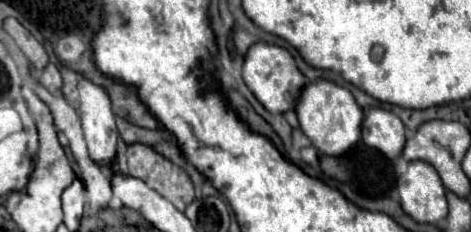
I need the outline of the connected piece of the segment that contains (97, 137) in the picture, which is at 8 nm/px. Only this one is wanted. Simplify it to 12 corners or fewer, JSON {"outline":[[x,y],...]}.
{"outline":[[86,77],[78,91],[88,151],[112,167],[118,129],[110,97]]}

